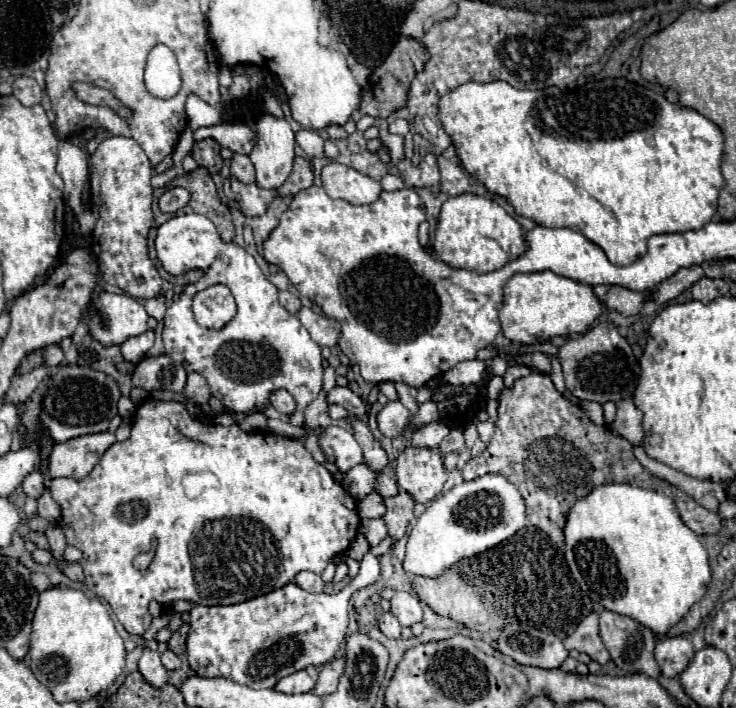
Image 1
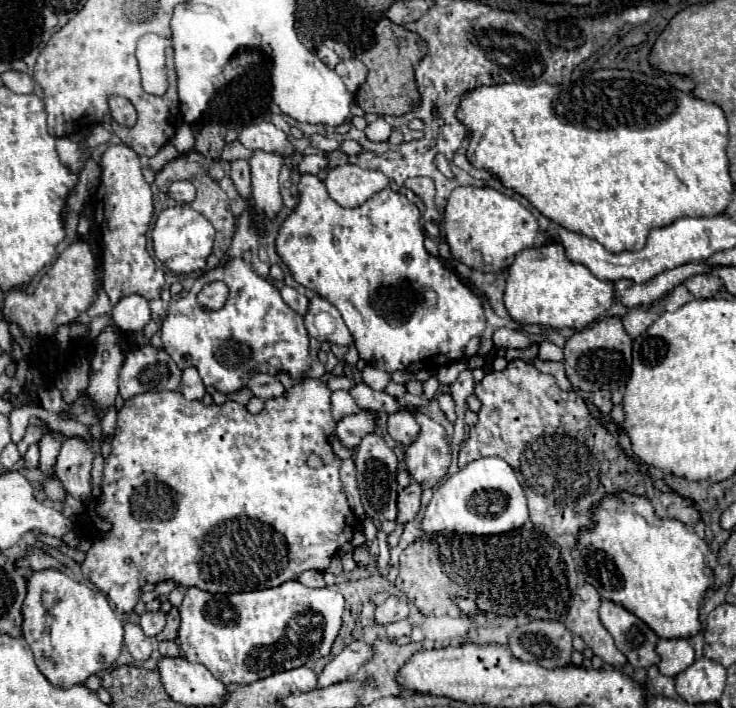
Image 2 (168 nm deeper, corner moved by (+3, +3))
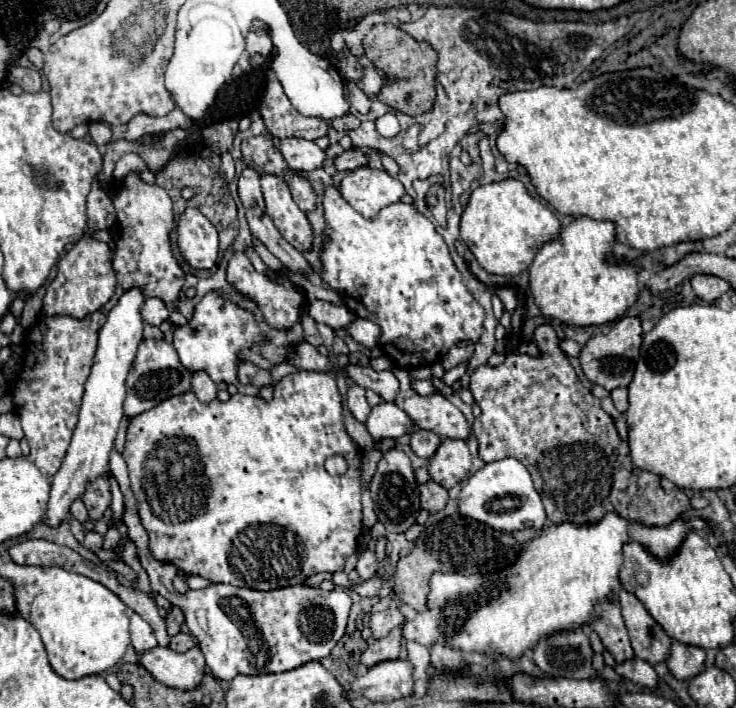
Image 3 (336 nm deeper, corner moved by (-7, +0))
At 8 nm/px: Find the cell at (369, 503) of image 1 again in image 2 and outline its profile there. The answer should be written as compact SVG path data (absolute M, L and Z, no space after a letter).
M369 433L357 447L355 465L357 465L357 483L361 493L361 503L369 519L373 521L395 521L397 519L397 455L383 437Z

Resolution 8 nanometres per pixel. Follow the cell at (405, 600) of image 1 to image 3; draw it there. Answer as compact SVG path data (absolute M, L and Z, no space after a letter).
M391 606L391 608L383 610L383 612L373 612L371 614L373 638L387 636L395 626L399 626L403 622L405 622L405 616L403 616L403 612L397 606Z

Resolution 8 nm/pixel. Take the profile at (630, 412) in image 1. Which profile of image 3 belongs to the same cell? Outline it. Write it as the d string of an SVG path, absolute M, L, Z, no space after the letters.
M617 388L611 392L611 398L613 398L613 404L619 412L627 412L627 388Z

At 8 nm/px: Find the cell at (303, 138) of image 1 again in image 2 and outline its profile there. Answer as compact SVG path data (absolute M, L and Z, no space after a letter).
M313 135L311 137L311 143L317 147L317 149L321 149L321 151L335 151L335 149L339 149L339 143L335 141L335 139L329 139L329 137L321 137L321 135Z

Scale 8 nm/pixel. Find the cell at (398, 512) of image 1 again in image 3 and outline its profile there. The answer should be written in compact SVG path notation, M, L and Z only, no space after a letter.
M427 480L425 484L421 484L419 492L421 492L421 496L419 496L421 508L427 510L427 512L431 512L431 514L435 514L441 508L445 508L447 498L449 498L447 490L443 486L439 486L437 482L433 482L433 480Z

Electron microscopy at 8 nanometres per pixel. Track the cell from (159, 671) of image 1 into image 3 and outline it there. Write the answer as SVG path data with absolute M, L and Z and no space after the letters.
M131 614L129 632L131 632L131 644L139 654L149 652L151 648L157 646L157 640L155 640L155 634L151 632L151 626L139 614Z

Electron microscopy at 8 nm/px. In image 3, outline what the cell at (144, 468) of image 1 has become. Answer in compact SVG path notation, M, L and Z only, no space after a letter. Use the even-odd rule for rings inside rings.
M297 372L285 376L281 382L275 384L275 394L271 402L261 400L259 396L243 396L235 394L227 402L213 400L209 404L201 404L193 392L185 392L181 396L171 396L163 400L163 404L157 404L155 408L131 418L131 426L127 430L127 442L123 450L123 458L129 468L131 478L131 490L139 498L139 516L141 522L149 534L149 546L155 560L169 562L177 566L177 570L185 572L187 576L201 576L209 582L223 582L233 584L241 588L253 588L253 590L275 590L283 586L295 586L303 584L305 578L317 572L339 572L345 566L347 556L351 556L357 550L357 540L363 532L361 524L361 480L359 480L359 466L361 466L361 450L355 446L355 442L347 436L343 420L341 420L341 398L335 384L335 378L325 372ZM329 454L339 454L347 460L349 468L343 476L331 476L323 468L323 460ZM149 462L155 462L157 466L157 480L151 480L151 468Z

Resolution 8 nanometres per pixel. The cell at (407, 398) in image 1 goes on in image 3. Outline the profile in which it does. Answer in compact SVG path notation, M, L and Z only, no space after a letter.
M441 440L435 456L429 458L429 476L443 488L453 488L469 476L471 454L463 440Z

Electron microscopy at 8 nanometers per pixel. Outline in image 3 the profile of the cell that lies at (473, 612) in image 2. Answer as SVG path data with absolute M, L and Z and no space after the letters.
M607 514L599 524L551 524L549 528L543 528L541 534L527 544L519 546L519 558L513 566L507 570L501 570L497 574L475 574L475 576L463 576L457 572L451 574L433 574L431 576L431 610L421 612L415 616L415 620L407 622L403 626L403 638L415 640L423 646L431 646L433 642L443 642L449 648L459 648L463 652L481 652L481 654L503 654L509 658L519 658L523 650L533 648L537 640L545 634L577 628L591 620L595 602L611 600L611 594L621 586L619 584L619 568L623 562L621 546L627 540L641 542L651 554L657 558L669 558L679 544L683 542L685 534L689 530L705 530L707 524L701 518L695 518L691 522L673 522L671 526L657 528L657 526L643 526L639 522L627 522L619 514Z

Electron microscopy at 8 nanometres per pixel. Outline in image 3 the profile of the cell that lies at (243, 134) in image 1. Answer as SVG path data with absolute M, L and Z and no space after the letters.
M283 138L279 140L277 148L291 170L299 170L299 172L315 170L321 168L325 160L325 152L315 142L303 138Z

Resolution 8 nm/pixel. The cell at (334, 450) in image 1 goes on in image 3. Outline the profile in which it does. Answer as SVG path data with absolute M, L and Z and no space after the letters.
M381 402L371 408L369 418L365 420L365 428L375 442L383 438L399 438L415 428L413 420L399 410L393 402Z

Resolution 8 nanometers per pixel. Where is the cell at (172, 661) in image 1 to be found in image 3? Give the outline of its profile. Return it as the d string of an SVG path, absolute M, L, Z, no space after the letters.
M179 632L177 636L173 636L171 638L171 644L169 644L169 648L173 650L173 652L187 652L187 650L191 650L195 646L195 640L189 636L189 634L185 634L185 632Z

